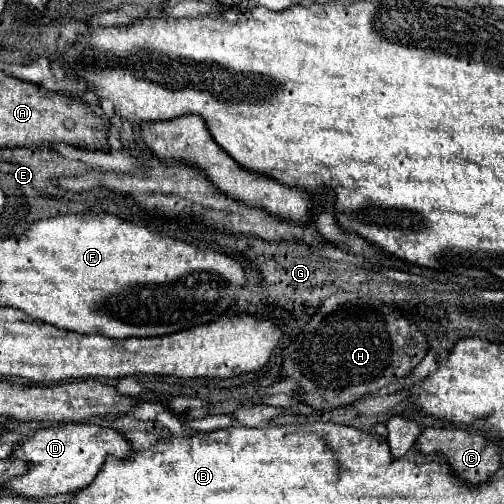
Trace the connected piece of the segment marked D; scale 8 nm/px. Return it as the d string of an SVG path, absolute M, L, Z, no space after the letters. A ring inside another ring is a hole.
M59 424L51 428L41 428L19 442L13 450L11 458L25 460L29 468L23 476L7 480L3 484L3 492L15 492L17 496L29 500L77 492L95 480L107 454L113 454L115 458L127 458L131 452L133 448L119 432L97 424Z

